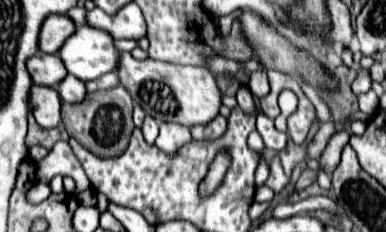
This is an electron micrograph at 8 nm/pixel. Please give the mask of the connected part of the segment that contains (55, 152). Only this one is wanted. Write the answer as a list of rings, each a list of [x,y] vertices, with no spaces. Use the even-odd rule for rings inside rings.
[[[58,141],[50,153],[36,163],[36,179],[42,183],[50,183],[54,175],[68,175],[76,181],[77,194],[82,193],[86,187],[90,187],[86,173],[82,165],[78,163],[76,155],[70,151],[70,145],[66,141]]]

